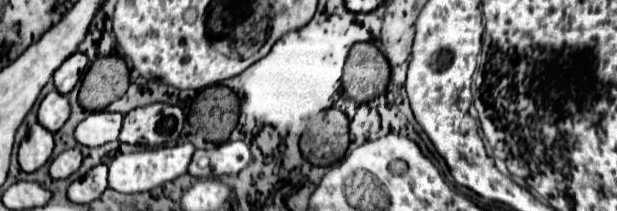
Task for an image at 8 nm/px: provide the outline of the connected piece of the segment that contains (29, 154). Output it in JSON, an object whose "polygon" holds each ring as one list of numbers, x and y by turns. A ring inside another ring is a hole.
{"polygon":[[32,124,26,138,20,142,20,150,18,150,20,168,24,172,38,170,50,158,52,148,54,148,52,132,48,132,40,124]]}

